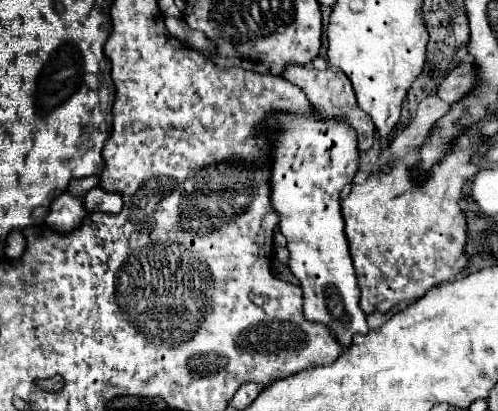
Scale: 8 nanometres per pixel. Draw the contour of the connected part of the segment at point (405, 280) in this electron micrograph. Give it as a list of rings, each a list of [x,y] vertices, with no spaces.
[[[463,132],[455,148],[437,166],[433,166],[431,174],[419,184],[413,182],[411,174],[413,166],[419,162],[419,148],[415,148],[405,158],[393,162],[391,172],[371,174],[365,184],[353,184],[349,196],[343,198],[341,208],[345,218],[345,234],[361,290],[359,306],[365,314],[373,314],[375,310],[389,312],[399,302],[411,304],[435,284],[463,274],[463,266],[467,266],[467,256],[463,254],[467,242],[467,222],[463,210],[459,208],[459,200],[463,198],[463,186],[467,180],[479,172],[479,168],[471,164],[471,156],[477,152],[479,144],[479,138],[471,142],[467,132]]]

